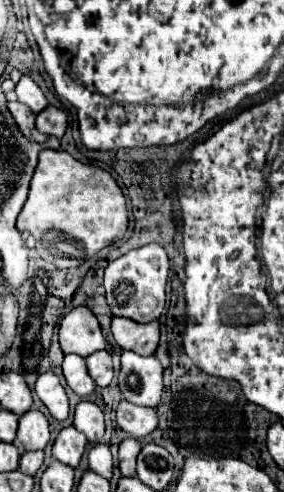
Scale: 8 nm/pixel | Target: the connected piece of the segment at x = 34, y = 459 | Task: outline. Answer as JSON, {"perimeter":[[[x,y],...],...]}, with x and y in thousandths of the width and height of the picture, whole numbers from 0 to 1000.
{"perimeter":[[[88,919],[67,935],[67,955],[102,967],[123,967],[144,947],[151,947],[151,919]]]}

